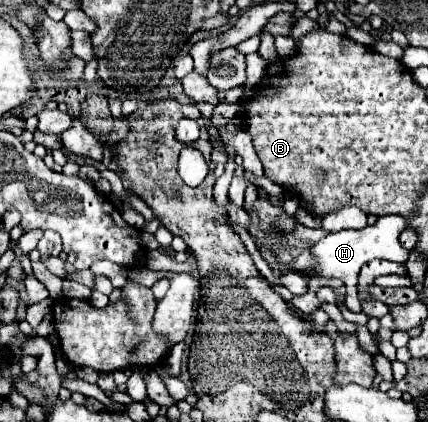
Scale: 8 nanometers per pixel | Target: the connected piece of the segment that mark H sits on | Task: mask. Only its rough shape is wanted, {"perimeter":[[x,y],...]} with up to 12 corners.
{"perimeter":[[380,216],[328,234],[312,248],[312,276],[340,278],[345,306],[362,312],[360,268],[374,258],[404,264],[398,236],[410,222]]}

